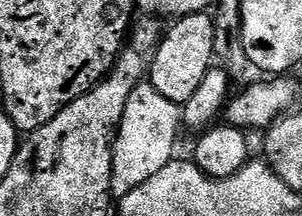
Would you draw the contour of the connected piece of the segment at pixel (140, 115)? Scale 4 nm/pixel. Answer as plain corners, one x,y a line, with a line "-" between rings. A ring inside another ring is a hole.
148,80
140,82
127,96
127,104
123,108
123,120
117,130
117,140
113,145
113,171
111,172
111,188
114,199
120,200
127,196
133,188
146,183
151,176
162,171
168,162
175,158
177,150
177,133
183,130
183,110
180,105
167,96
159,96
159,91

